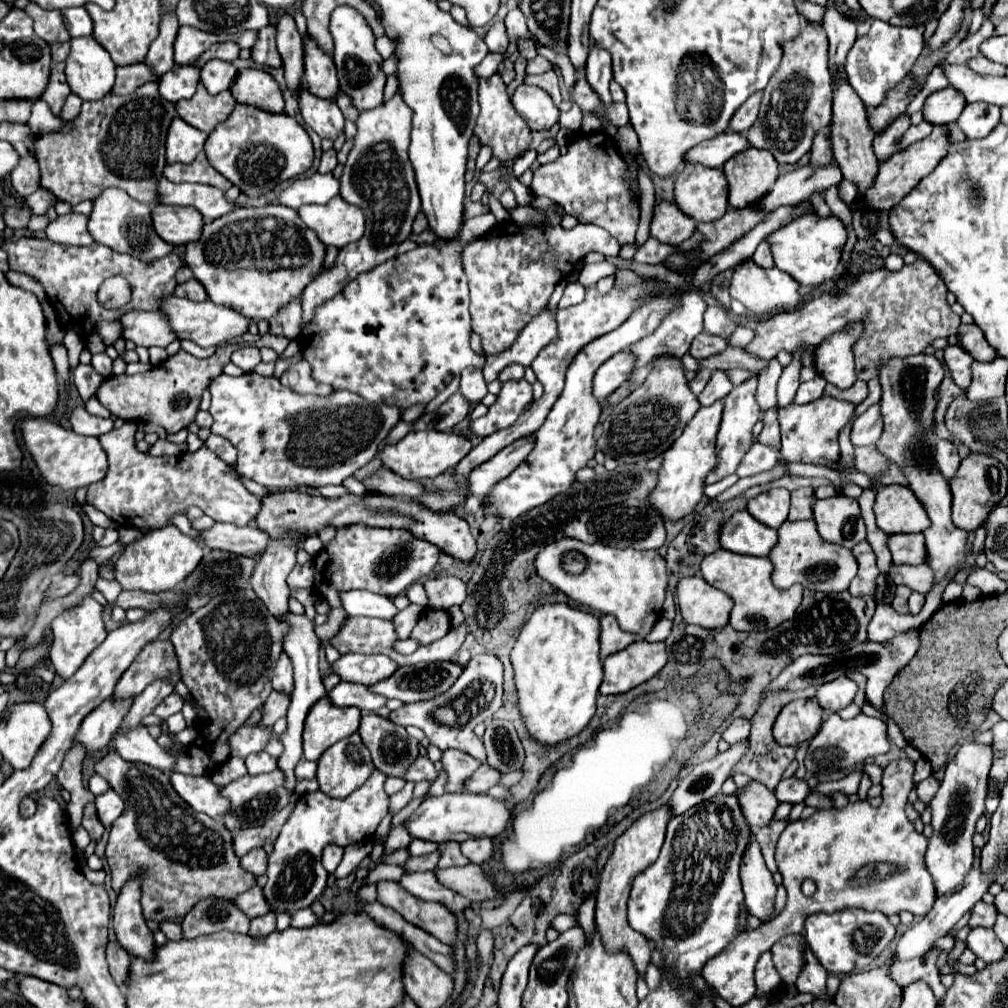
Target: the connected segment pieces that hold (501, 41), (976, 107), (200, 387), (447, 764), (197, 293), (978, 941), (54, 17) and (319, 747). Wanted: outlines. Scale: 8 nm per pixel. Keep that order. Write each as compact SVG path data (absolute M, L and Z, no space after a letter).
M495 23L489 33L485 35L485 43L489 47L489 51L495 53L505 53L507 49L507 33L505 33L505 25L503 23Z
M969 103L957 119L957 125L969 139L983 139L987 137L1001 119L1001 111L995 105L983 103Z
M219 345L217 351L207 359L197 359L183 349L163 361L161 365L153 367L147 373L137 375L123 375L123 377L111 377L103 381L99 387L97 399L103 407L111 411L111 415L121 417L125 421L143 421L143 423L155 423L163 427L167 433L177 433L179 429L187 427L199 409L201 393L209 387L213 377L223 373L223 367L231 361L231 353L235 351L235 345Z
M447 749L443 751L441 757L443 763L443 771L447 773L447 785L445 791L447 793L459 793L465 791L465 783L467 779L477 771L477 767L481 765L479 761L475 761L473 757L469 757L463 751L457 749Z
M189 279L189 281L181 283L181 285L177 285L175 295L177 297L187 297L191 301L205 301L207 299L207 293L205 293L203 285L199 281L195 281L195 279Z
M973 927L969 931L967 949L971 949L985 963L999 961L999 957L1003 957L1003 953L1005 953L1003 943L995 937L993 929L985 929L985 927Z
M29 3L25 7L27 15L33 19L33 29L35 29L35 35L41 37L43 41L47 41L49 45L51 43L63 43L63 41L69 41L69 33L63 25L63 19L61 19L61 13L59 11L47 11L39 5L33 5Z
M321 697L305 717L303 729L303 757L317 761L325 749L341 741L347 735L353 735L359 727L361 711L355 707L335 707L331 699Z

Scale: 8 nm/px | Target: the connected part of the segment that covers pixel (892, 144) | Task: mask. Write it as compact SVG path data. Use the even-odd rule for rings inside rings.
M903 115L903 117L899 117L899 121L893 121L885 129L885 133L875 137L873 151L875 151L877 159L879 159L879 163L885 163L891 155L895 155L899 151L899 143L903 139L903 133L909 129L909 125L911 125L909 115Z

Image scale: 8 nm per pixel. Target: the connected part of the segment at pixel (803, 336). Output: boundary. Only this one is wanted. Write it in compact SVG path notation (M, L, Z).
M917 259L911 265L903 265L901 271L889 271L887 267L859 273L855 281L845 289L845 293L831 293L815 297L801 311L791 311L777 315L767 321L757 321L749 317L737 317L728 312L737 324L755 331L749 353L763 359L773 359L779 351L795 349L795 345L805 343L807 347L821 343L835 331L845 329L853 319L863 319L863 333L853 345L855 373L859 379L869 381L877 377L877 363L883 357L909 357L921 353L933 339L951 337L957 333L961 323L947 303L947 285L935 271L935 267L925 259Z

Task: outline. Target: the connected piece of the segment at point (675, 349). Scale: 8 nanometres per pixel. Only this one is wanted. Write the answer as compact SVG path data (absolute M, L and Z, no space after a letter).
M699 293L683 295L683 309L671 313L659 329L643 341L637 341L629 351L637 355L637 367L651 363L655 355L677 355L683 357L689 351L691 341L703 331L703 313L707 305Z

